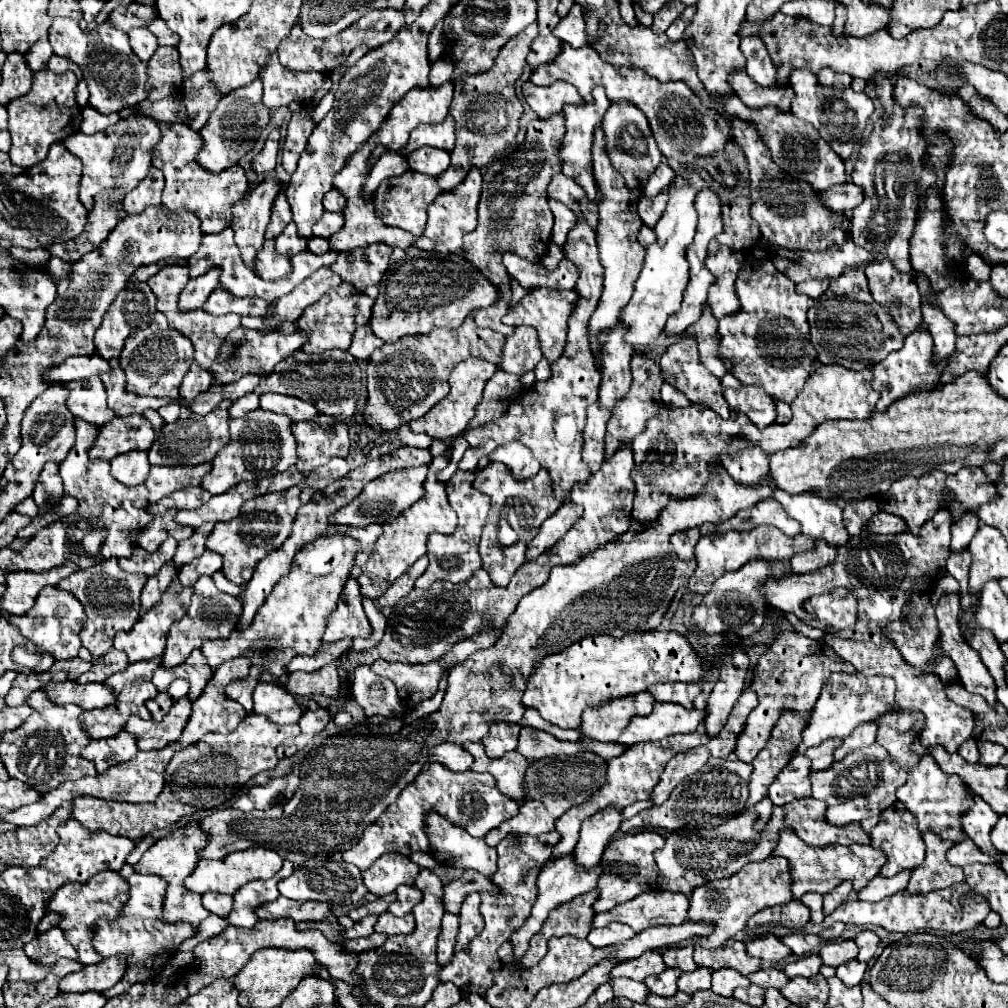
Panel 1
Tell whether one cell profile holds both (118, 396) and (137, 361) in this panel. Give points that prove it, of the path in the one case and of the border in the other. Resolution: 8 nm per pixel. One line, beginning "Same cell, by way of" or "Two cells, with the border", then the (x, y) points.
Two cells, with the border (118, 361), (120, 367), (124, 370), (124, 375), (126, 375), (127, 392), (136, 394), (137, 396), (155, 398), (175, 399), (180, 397)

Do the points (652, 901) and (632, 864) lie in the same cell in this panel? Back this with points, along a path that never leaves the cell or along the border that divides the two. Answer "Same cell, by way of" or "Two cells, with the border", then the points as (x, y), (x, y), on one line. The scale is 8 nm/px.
Two cells, with the border (596, 913), (611, 911), (613, 908), (618, 907), (619, 904), (627, 903), (629, 900), (639, 896), (639, 894), (646, 891), (654, 891), (657, 888)

